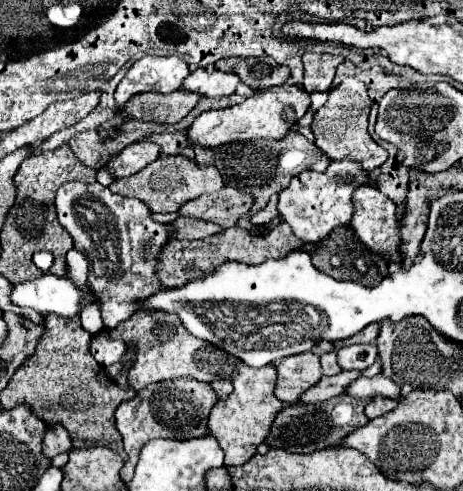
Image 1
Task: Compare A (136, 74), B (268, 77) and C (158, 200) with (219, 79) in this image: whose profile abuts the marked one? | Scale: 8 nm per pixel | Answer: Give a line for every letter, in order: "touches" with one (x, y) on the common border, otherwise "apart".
A: touches (183, 79)
B: touches (236, 75)
C: apart

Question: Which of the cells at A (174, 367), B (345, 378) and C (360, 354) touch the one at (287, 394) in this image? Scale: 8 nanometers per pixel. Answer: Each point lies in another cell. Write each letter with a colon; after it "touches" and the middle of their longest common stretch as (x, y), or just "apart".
A: touches (275, 386)
B: touches (307, 388)
C: apart

